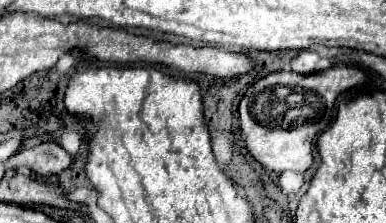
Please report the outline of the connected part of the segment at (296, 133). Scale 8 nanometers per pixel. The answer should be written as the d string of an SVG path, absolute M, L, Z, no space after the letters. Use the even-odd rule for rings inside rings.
M299 51L291 59L291 69L277 71L255 81L237 105L239 127L247 151L269 171L307 171L313 163L313 139L327 129L335 99L351 89L369 81L368 75L357 65L335 65L335 59L319 57L311 51ZM321 71L321 73L317 73ZM301 73L301 75L299 75ZM311 73L311 75L309 75Z

